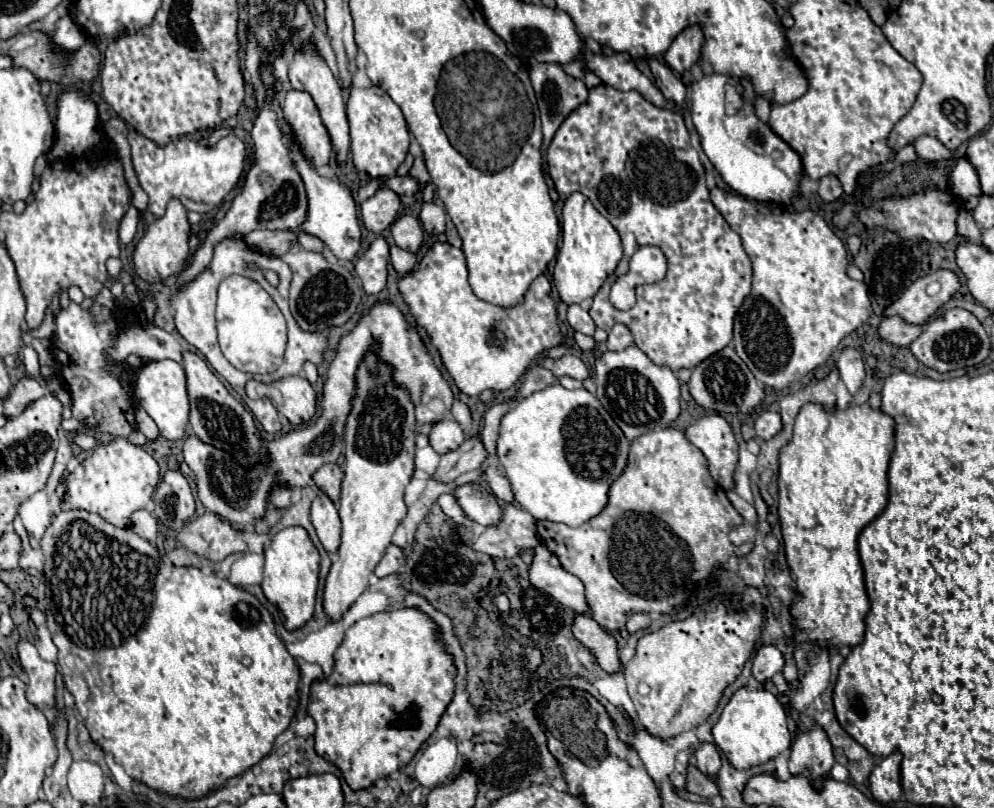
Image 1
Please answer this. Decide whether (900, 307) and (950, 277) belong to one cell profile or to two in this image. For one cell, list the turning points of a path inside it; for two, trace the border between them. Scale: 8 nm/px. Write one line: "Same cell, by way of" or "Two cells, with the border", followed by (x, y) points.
Same cell, by way of (925, 280)

